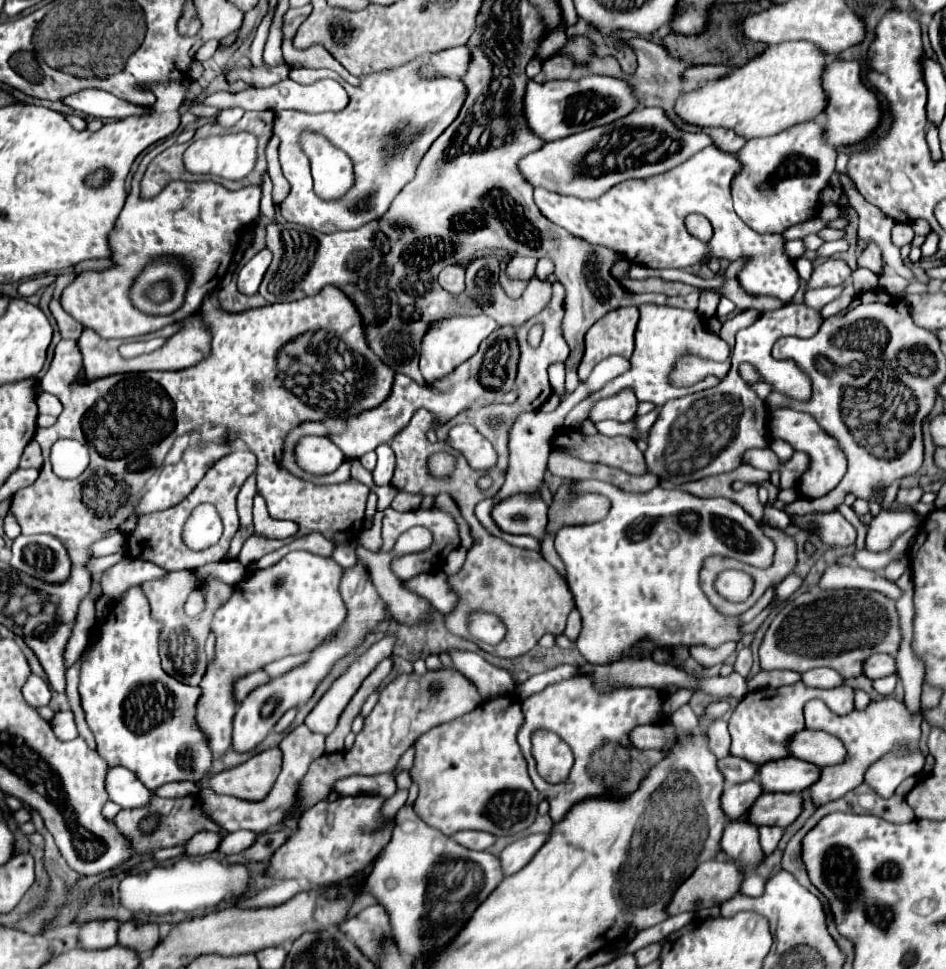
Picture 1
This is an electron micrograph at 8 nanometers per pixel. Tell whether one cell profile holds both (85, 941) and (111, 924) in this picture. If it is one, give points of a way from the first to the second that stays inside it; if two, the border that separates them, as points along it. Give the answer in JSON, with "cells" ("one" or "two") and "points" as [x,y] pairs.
{"cells":"one","points":[[102,941]]}

